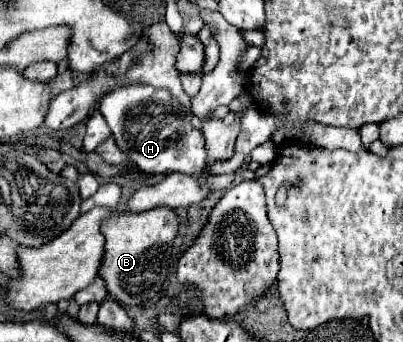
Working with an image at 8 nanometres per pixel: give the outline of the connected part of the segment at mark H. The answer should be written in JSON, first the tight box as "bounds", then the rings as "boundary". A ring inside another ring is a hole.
{"bounds":[99,84,205,176],"boundary":[[[145,84],[119,86],[101,98],[99,112],[111,128],[117,146],[129,154],[129,160],[139,170],[151,174],[181,172],[201,176],[205,166],[203,132],[191,126],[191,110],[181,106],[181,102],[177,102],[169,90]],[[171,136],[175,136],[175,140],[171,140]]]}

